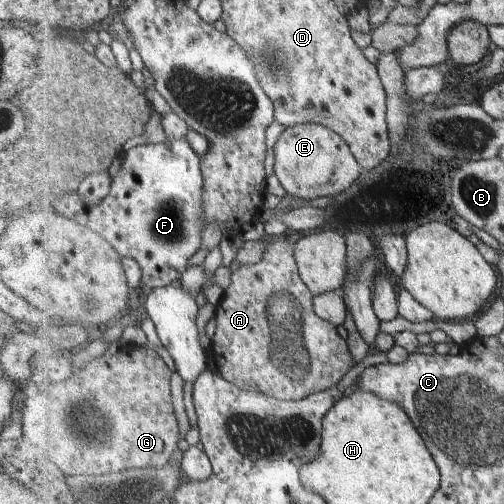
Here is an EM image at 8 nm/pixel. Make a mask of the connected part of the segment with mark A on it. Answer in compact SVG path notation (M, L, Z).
M277 240L268 246L260 263L239 266L232 273L231 286L215 305L217 331L211 340L210 354L221 375L243 390L261 391L282 401L299 401L321 394L334 387L353 366L347 342L337 332L336 326L321 318L314 310L312 289L305 284L298 270L296 243Z

